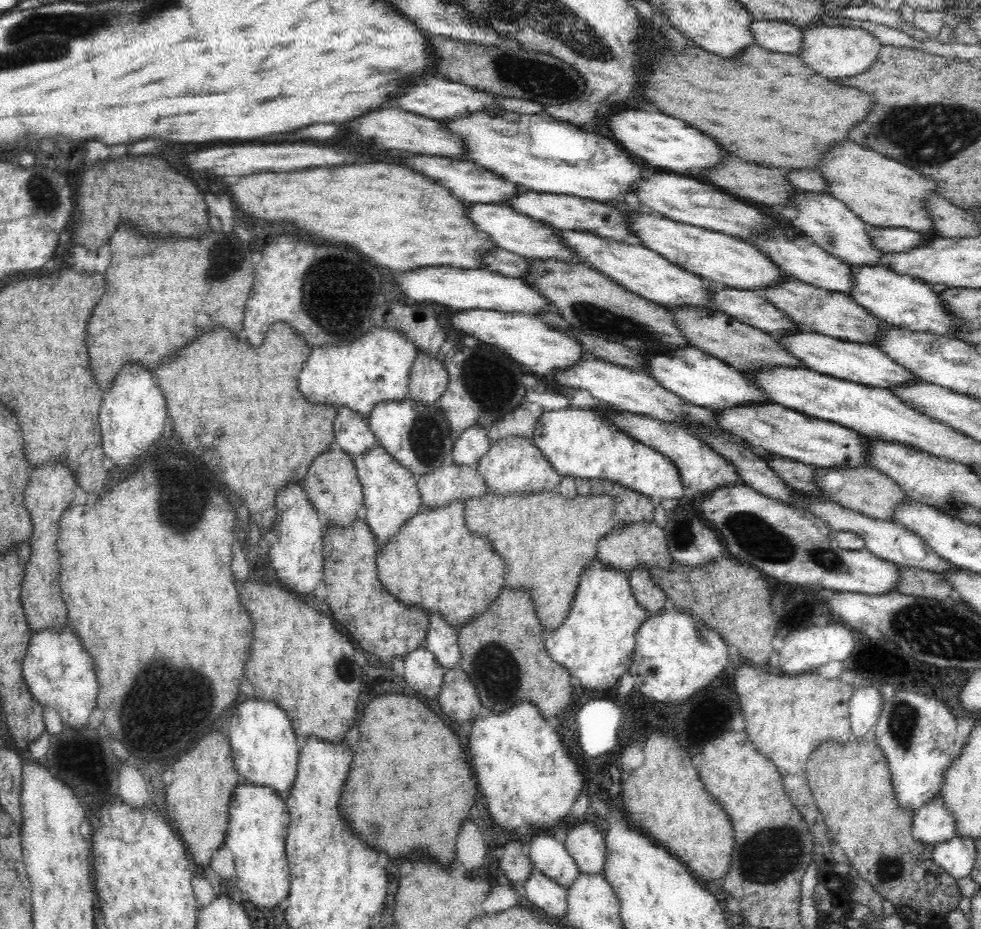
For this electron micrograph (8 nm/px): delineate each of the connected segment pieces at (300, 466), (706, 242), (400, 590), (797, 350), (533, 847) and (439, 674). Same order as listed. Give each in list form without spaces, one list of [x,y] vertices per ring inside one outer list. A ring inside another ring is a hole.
[[[274,323],[260,348],[248,346],[245,337],[218,327],[200,336],[176,356],[166,356],[155,370],[165,401],[168,400],[166,406],[168,414],[172,416],[172,428],[176,430],[176,436],[186,446],[186,450],[194,454],[194,458],[198,458],[198,462],[212,474],[216,482],[224,484],[232,494],[246,502],[250,522],[258,526],[261,535],[272,531],[277,513],[275,500],[278,491],[287,484],[304,482],[312,461],[319,454],[335,447],[333,424],[337,409],[324,403],[310,404],[298,392],[298,374],[306,364],[312,348],[288,324]],[[246,382],[262,384],[254,388]]]
[[[630,208],[622,212],[622,217],[628,225],[628,231],[636,237],[639,244],[661,254],[668,262],[704,278],[707,282],[712,281],[718,286],[729,286],[740,290],[764,292],[769,286],[789,280],[789,276],[772,259],[766,258],[757,247],[745,240],[682,224],[652,213],[632,211]]]
[[[455,500],[443,507],[422,506],[417,515],[407,519],[389,543],[379,548],[375,565],[378,580],[390,594],[406,607],[418,607],[426,614],[441,614],[440,617],[458,629],[481,615],[499,597],[506,587],[505,566],[501,555],[490,545],[489,539],[471,532],[465,525],[465,503]]]
[[[798,330],[797,333],[782,336],[778,339],[778,342],[790,355],[797,356],[805,364],[805,369],[839,378],[843,381],[882,389],[892,389],[908,384],[909,381],[920,380],[906,370],[905,367],[894,363],[889,358],[889,355],[883,354],[874,345],[842,341],[824,334],[805,332],[805,330]]]
[[[538,831],[528,838],[528,856],[534,867],[565,890],[578,879],[578,865],[566,851],[565,844],[551,832]]]
[[[425,646],[410,651],[404,659],[406,683],[420,698],[438,700],[442,690],[444,667]]]

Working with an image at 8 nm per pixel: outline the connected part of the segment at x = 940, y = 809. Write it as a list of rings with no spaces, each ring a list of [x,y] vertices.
[[[941,798],[930,801],[913,814],[912,833],[916,841],[927,846],[946,843],[956,836],[955,820]]]

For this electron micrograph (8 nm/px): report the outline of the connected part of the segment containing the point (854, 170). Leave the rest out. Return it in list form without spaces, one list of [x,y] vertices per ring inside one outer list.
[[[846,140],[830,148],[830,154],[822,158],[820,168],[816,171],[826,179],[826,193],[845,203],[867,226],[907,228],[919,233],[933,226],[932,215],[928,211],[928,198],[938,194],[939,187],[933,179],[905,163],[896,162]]]

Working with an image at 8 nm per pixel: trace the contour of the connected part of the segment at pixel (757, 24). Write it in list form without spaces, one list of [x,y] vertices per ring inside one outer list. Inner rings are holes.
[[[752,20],[754,43],[764,50],[796,55],[802,46],[802,30],[794,25],[772,20]]]

